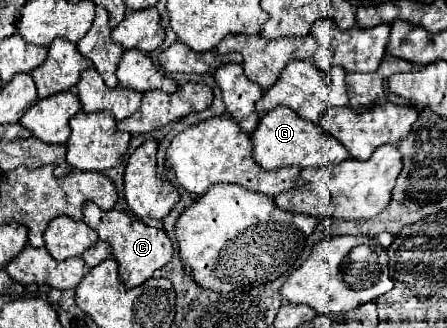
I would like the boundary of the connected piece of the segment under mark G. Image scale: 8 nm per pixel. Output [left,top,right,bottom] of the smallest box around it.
[251,107,349,169]

